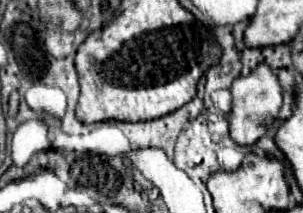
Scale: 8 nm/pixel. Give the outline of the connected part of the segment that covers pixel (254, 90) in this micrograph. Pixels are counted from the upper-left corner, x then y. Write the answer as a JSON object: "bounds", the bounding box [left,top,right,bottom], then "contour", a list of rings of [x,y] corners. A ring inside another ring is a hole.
{"bounds":[228,64,282,146],"contour":[[[260,64],[248,76],[238,76],[232,82],[230,92],[232,92],[232,112],[228,114],[230,136],[240,146],[252,146],[256,140],[260,140],[266,134],[266,130],[278,118],[278,110],[282,106],[280,82],[278,82],[276,74],[272,74],[272,70],[268,66]]]}

